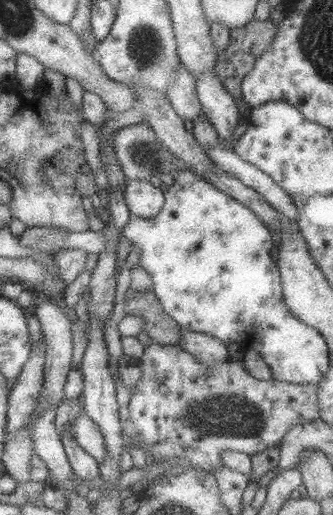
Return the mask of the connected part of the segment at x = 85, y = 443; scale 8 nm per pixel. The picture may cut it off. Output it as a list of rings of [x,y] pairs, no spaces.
[[[80,415],[72,424],[72,432],[84,450],[93,455],[100,464],[106,462],[108,454],[106,454],[105,435],[102,434],[101,427],[89,416]]]

